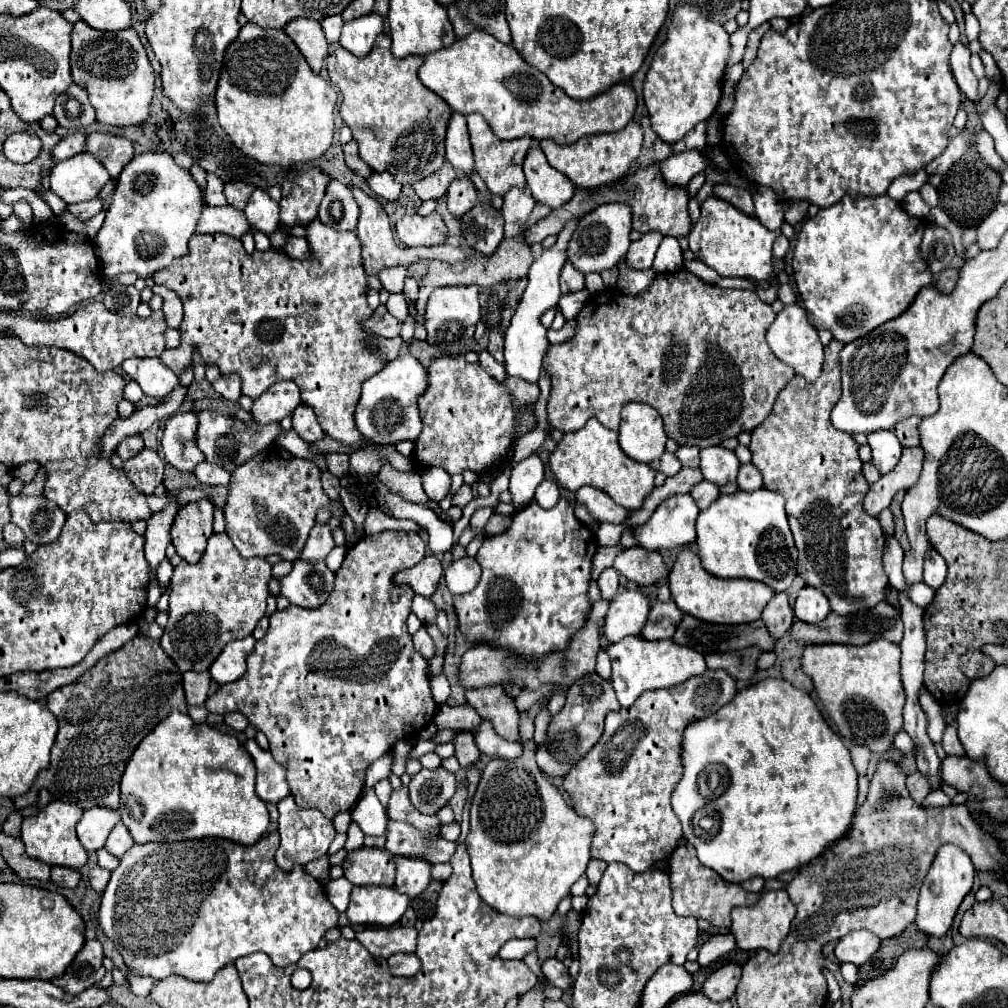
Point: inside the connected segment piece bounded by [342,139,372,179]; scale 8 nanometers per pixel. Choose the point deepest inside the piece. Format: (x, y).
(354, 162)

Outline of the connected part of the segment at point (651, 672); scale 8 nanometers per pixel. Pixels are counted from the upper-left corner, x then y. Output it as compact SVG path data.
M634 635L634 637L626 637L624 641L610 643L608 647L604 647L604 651L608 651L612 661L612 687L622 707L632 707L632 703L644 691L674 687L678 683L684 683L688 677L702 675L706 671L704 655L700 655L698 651L692 651L692 647L676 645L670 639L646 641Z

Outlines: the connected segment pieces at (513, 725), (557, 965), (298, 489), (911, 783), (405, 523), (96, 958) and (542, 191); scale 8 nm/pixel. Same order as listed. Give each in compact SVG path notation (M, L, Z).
M494 684L466 691L466 701L480 713L482 719L490 719L496 733L506 741L524 743L518 736L519 713L514 699L508 697L501 684Z
M546 959L542 963L542 973L546 977L546 981L554 987L560 987L564 993L568 993L572 989L572 977L568 973L568 969L564 967L562 961L558 959Z
M274 443L238 465L230 475L224 505L226 533L244 559L280 555L286 561L294 561L300 557L308 533L316 523L316 513L324 505L330 505L338 519L342 517L342 509L322 489L320 469L312 461L298 459Z
M920 771L910 773L910 775L908 775L908 791L910 791L910 795L912 795L912 799L914 799L916 803L922 803L924 797L932 791L932 783L930 783L930 779L928 779L926 775L922 775Z
M371 507L364 523L366 535L374 535L384 530L414 531L420 533L422 527L410 519L394 519L377 508Z
M96 939L86 941L84 947L74 957L74 961L70 963L70 967L64 971L64 975L52 979L52 983L72 995L78 995L80 991L96 985L104 977L106 969L102 965L102 959L102 945Z
M536 143L526 155L524 173L528 179L528 189L532 191L534 199L538 203L548 205L550 209L564 205L574 195L574 189L576 189L574 183L566 175L550 167L544 151Z

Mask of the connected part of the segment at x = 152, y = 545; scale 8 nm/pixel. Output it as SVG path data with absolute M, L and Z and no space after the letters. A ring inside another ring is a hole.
M172 497L169 503L148 519L148 529L144 533L144 555L150 565L150 581L156 579L156 569L166 557L166 547L170 545L170 525L179 509Z

